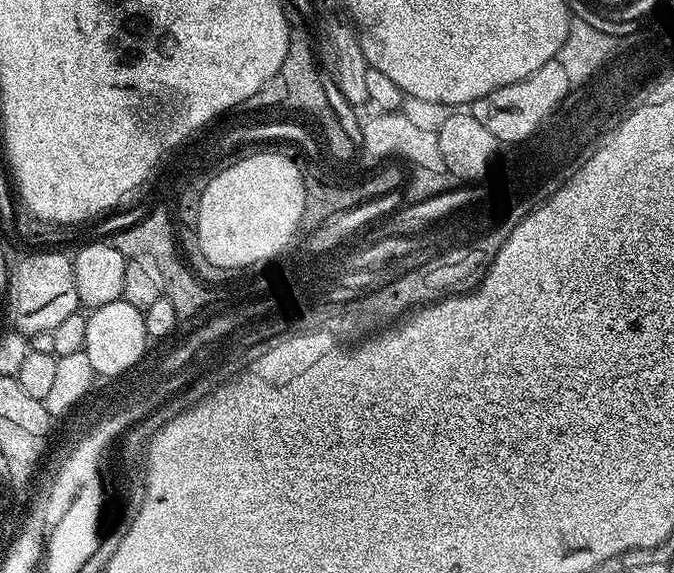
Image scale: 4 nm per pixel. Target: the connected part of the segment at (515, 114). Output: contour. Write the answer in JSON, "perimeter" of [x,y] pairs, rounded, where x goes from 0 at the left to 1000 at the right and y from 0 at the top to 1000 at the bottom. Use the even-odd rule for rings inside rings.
{"perimeter":[[[813,112],[769,143],[757,143],[757,150],[745,150],[709,171],[697,183],[697,194],[703,206],[709,206],[714,220],[721,220],[721,227],[727,227],[727,234],[743,253],[751,255],[758,243],[789,229],[795,213],[807,202],[807,195],[835,166],[840,145],[837,120],[826,117],[826,112]]]}

